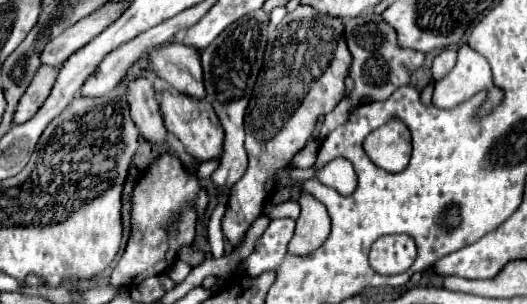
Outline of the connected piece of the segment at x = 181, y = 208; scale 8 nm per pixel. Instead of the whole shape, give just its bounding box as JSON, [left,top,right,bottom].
[112,154,204,286]

